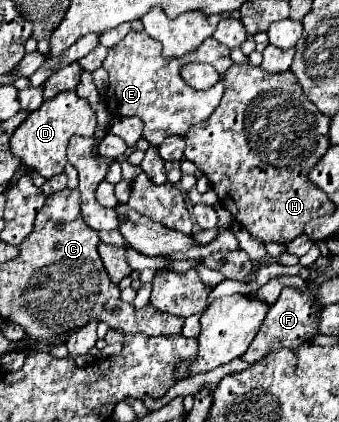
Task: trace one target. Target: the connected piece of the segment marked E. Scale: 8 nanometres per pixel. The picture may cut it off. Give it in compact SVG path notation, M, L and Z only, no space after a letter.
M130 31L118 45L108 51L108 57L104 59L104 69L110 75L106 91L108 109L114 115L140 117L144 121L142 137L148 139L150 145L160 145L170 135L186 135L192 125L206 121L214 113L224 93L222 83L216 83L208 91L192 89L182 79L182 67L188 63L208 63L220 75L224 75L224 71L234 61L230 59L230 49L220 45L214 37L206 39L194 53L188 53L188 57L164 59L160 53L160 41L148 37L146 33Z

